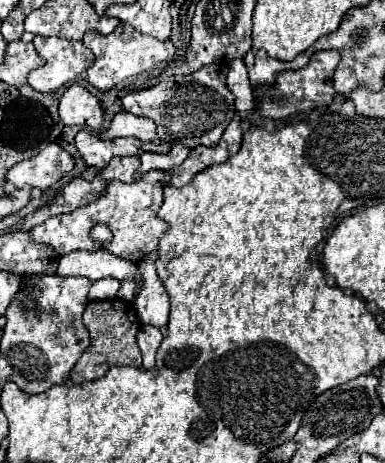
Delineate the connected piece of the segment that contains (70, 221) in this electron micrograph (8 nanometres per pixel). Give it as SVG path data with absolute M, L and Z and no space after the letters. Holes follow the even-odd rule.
M154 170L144 174L140 180L132 184L122 184L118 180L108 182L106 192L98 196L94 202L70 214L48 218L46 222L34 226L30 230L30 236L34 242L50 244L60 254L74 250L86 250L86 252L106 250L124 260L140 262L142 258L146 258L150 252L158 248L158 240L166 232L166 222L158 218L158 208L162 206L162 186L166 180L168 174ZM94 224L106 224L112 232L112 240L106 244L96 244L96 240L90 236Z

